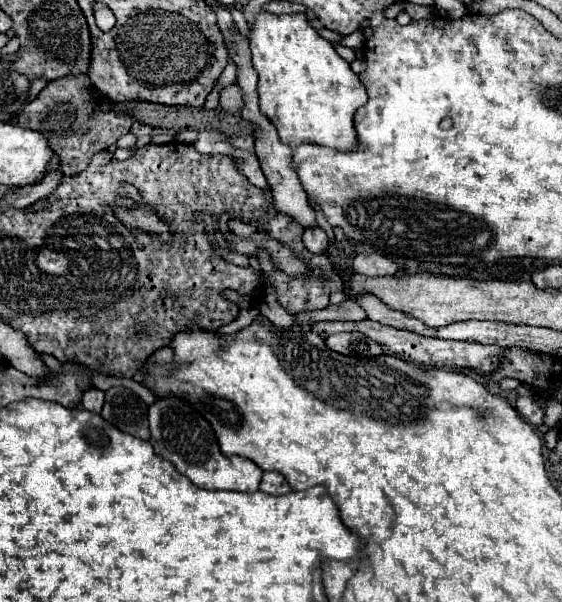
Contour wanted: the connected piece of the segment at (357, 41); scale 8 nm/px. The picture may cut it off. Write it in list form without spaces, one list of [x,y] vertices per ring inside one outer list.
[[[358,28],[354,34],[350,34],[350,36],[342,38],[342,40],[340,40],[340,44],[342,44],[342,46],[346,46],[346,48],[352,48],[352,50],[360,48],[360,46],[364,44],[364,34],[362,34],[362,30]]]

